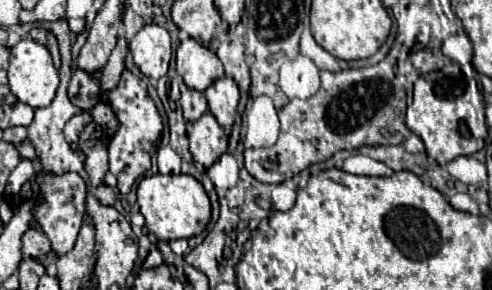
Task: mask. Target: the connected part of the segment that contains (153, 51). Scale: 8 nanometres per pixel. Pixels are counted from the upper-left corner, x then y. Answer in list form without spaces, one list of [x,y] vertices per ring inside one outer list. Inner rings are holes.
[[[158,24],[144,26],[134,40],[130,40],[130,52],[140,72],[152,80],[166,76],[170,64],[170,34]]]

